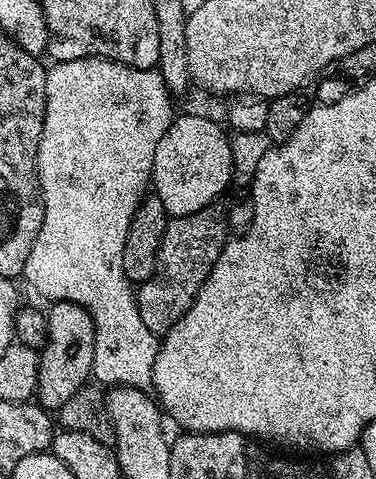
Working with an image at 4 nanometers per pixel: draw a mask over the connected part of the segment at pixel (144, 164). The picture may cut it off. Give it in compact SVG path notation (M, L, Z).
M82 58L68 62L55 62L47 70L47 103L43 113L43 131L39 141L37 160L39 161L39 188L43 195L43 219L41 232L37 232L37 240L33 240L33 248L29 252L29 260L25 260L22 277L40 294L51 302L75 302L91 314L95 325L95 347L93 348L93 368L91 369L94 381L104 387L132 386L146 391L151 386L153 364L159 351L160 339L149 328L145 328L141 321L141 312L137 301L133 283L125 276L125 268L121 268L121 252L125 252L125 236L129 236L129 224L133 220L133 212L141 204L141 200L148 193L152 185L151 169L153 168L153 152L157 152L157 144L161 144L161 136L169 128L172 118L176 117L177 110L171 107L173 96L167 91L167 85L158 69L142 70L126 66L120 62L111 62L107 58Z

